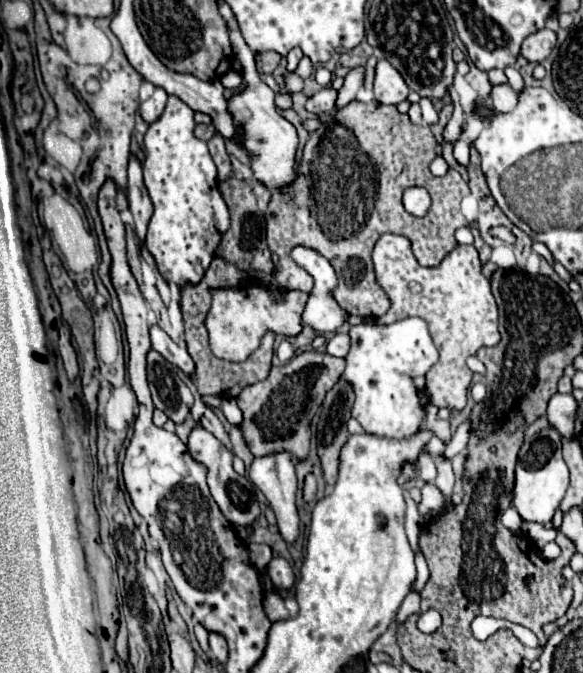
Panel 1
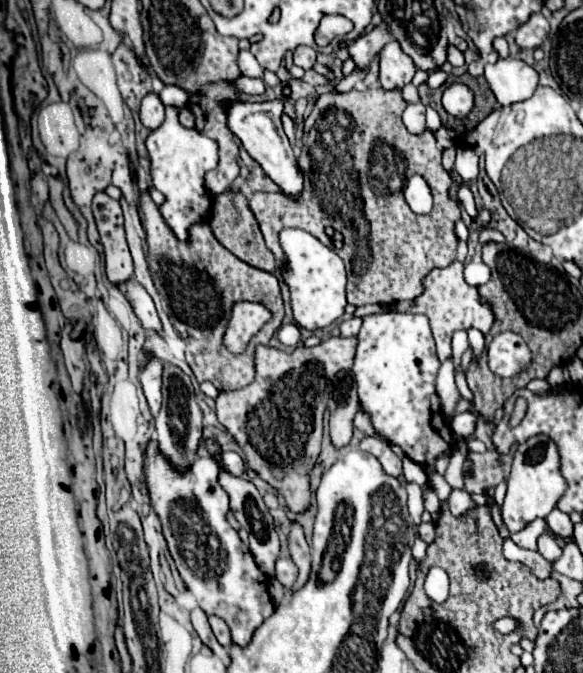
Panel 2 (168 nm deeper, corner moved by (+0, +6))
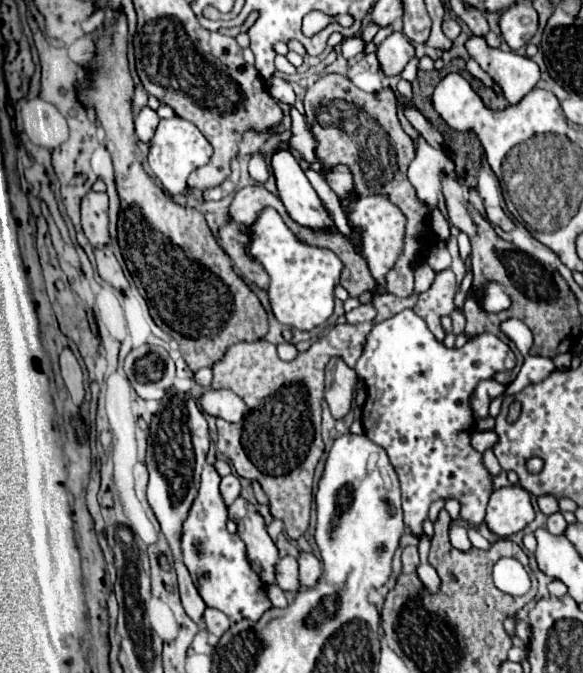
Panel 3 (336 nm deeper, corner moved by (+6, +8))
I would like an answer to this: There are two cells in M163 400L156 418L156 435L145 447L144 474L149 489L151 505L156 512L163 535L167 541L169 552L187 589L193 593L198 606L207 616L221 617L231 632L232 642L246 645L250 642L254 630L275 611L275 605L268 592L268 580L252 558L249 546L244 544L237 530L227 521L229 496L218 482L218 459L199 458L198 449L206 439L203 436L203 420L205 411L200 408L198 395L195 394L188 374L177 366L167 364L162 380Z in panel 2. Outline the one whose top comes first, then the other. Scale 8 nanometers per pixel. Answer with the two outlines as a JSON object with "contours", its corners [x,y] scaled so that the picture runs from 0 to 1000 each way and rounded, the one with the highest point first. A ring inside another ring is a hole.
{"contours":[[[[286,541],[283,553],[280,553],[278,565],[280,594],[273,614],[268,621],[268,646],[264,657],[271,661],[271,672],[285,685],[309,698],[309,701],[324,701],[331,695],[331,689],[340,684],[340,667],[353,652],[348,648],[348,624],[352,623],[352,611],[343,606],[340,587],[334,585],[329,566],[322,556],[316,554],[304,544]]],[[[257,654],[252,658],[247,675],[247,704],[259,750],[278,779],[281,799],[314,866],[333,883],[340,900],[355,915],[379,917],[388,924],[398,954],[422,958],[429,954],[436,936],[470,911],[472,899],[460,880],[461,859],[441,842],[427,811],[419,808],[407,788],[401,788],[389,774],[393,737],[374,716],[376,700],[379,700],[374,682],[340,681],[324,701],[309,701],[274,676],[271,661],[264,655]]]]}

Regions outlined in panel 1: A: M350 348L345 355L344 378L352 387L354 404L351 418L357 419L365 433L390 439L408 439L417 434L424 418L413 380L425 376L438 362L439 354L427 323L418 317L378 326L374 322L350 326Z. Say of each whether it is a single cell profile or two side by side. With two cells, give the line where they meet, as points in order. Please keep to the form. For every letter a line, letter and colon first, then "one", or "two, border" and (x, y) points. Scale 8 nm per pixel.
A: one

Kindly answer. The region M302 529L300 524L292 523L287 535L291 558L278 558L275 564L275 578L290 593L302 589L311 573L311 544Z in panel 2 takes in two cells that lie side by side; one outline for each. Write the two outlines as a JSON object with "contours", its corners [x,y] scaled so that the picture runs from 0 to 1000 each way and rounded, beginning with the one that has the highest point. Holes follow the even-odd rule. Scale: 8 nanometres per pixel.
{"contours":[[[[501,777],[492,802],[496,804],[497,826],[513,845],[509,863],[497,881],[518,875],[533,851],[533,808],[523,799],[520,785],[511,777]]],[[[477,829],[472,838],[472,859],[497,880],[509,863],[513,845],[501,829]]]]}

